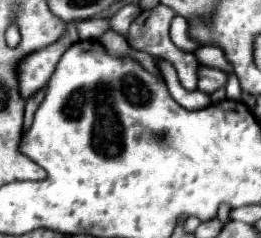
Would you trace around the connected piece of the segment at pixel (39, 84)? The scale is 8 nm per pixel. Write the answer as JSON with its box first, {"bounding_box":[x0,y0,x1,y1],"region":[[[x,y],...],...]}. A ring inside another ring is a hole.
{"bounding_box":[19,23,79,99],"region":[[[69,23],[67,27],[67,37],[41,49],[39,53],[31,53],[29,57],[25,57],[25,61],[19,65],[19,87],[21,87],[21,95],[25,99],[33,97],[37,91],[45,89],[49,77],[55,71],[55,65],[59,63],[61,55],[65,53],[65,49],[69,49],[75,41],[79,41],[75,29],[75,23]]]}

